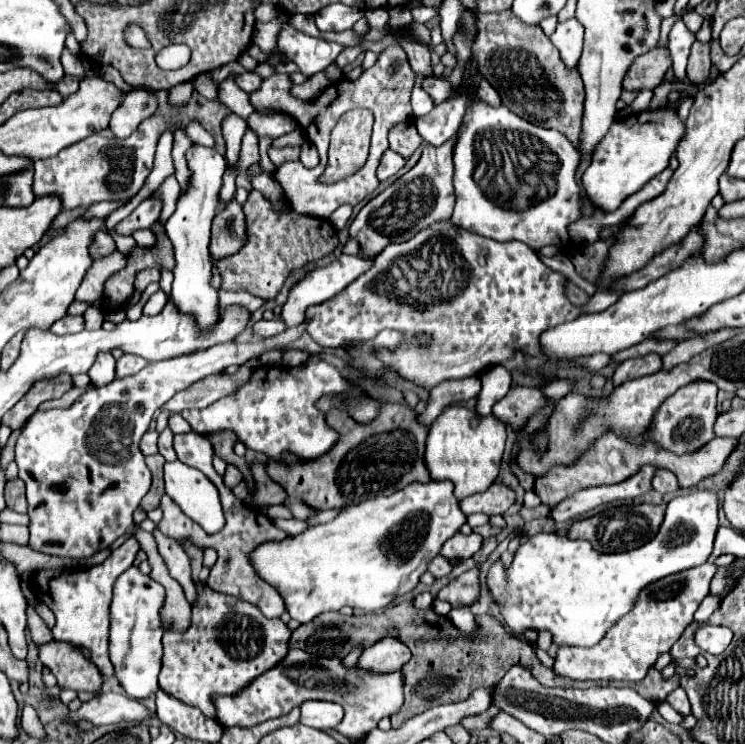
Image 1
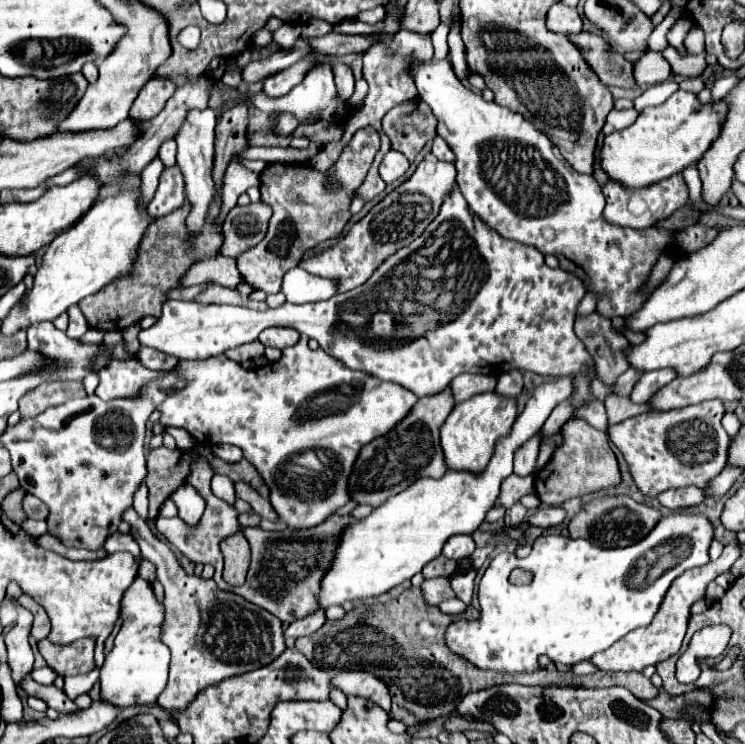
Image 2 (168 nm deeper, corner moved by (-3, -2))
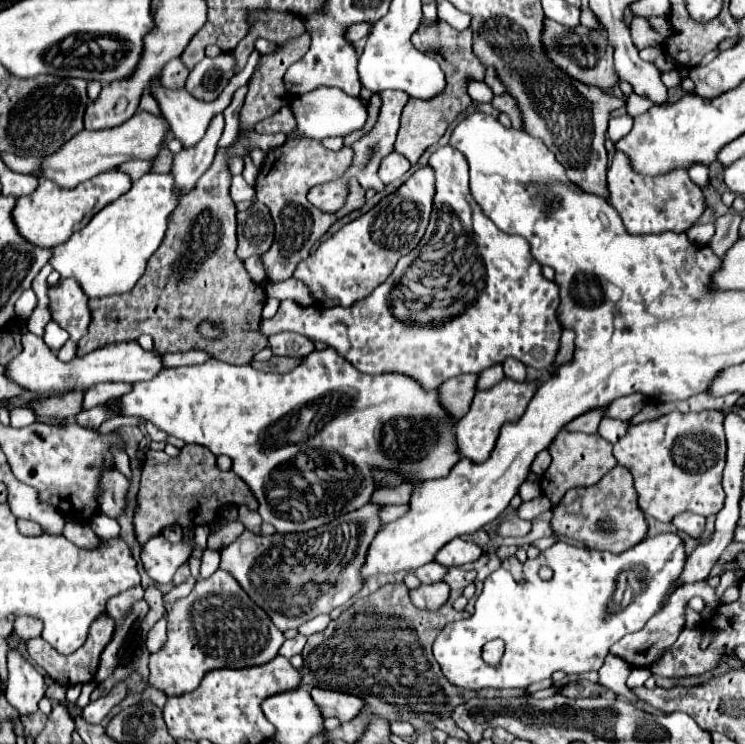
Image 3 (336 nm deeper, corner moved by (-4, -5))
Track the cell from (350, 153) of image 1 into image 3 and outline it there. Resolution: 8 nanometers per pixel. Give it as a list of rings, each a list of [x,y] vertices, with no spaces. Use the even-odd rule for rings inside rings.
[[[289,140],[265,156],[265,162],[255,182],[255,190],[257,190],[257,200],[271,210],[271,216],[275,222],[275,240],[271,248],[265,254],[261,254],[261,264],[267,272],[269,282],[281,282],[291,278],[297,264],[309,256],[311,246],[339,218],[347,216],[353,210],[359,210],[365,204],[365,190],[361,188],[357,178],[351,178],[349,198],[339,212],[325,214],[317,210],[313,204],[309,204],[307,200],[307,192],[313,186],[335,180],[341,174],[341,170],[347,170],[347,166],[351,164],[351,158],[353,158],[351,148],[341,148],[337,152],[331,152],[331,150],[325,150],[317,140]]]

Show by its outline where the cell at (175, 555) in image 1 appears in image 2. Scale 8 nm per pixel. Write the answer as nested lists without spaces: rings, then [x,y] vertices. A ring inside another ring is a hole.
[[[142,483],[138,489],[136,489],[136,495],[134,495],[134,509],[138,511],[140,517],[144,517],[146,521],[148,519],[148,488],[145,483]]]

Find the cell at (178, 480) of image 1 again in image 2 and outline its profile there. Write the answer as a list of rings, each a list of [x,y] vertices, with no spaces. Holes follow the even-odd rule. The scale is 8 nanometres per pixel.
[[[190,483],[178,487],[178,491],[170,499],[178,505],[178,517],[184,523],[192,527],[198,525],[204,511],[204,499],[198,495],[198,491],[194,491],[194,487],[190,487]]]

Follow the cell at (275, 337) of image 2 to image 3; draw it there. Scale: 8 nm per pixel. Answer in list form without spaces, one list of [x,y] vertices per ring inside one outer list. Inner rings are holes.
[[[279,332],[269,336],[269,346],[275,356],[293,356],[293,358],[303,358],[315,350],[309,338],[295,332]]]

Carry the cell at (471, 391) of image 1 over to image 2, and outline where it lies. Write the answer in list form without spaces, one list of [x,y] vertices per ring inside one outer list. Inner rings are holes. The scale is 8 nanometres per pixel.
[[[464,373],[458,375],[452,381],[452,393],[456,403],[458,401],[466,401],[476,393],[484,393],[484,391],[494,391],[496,387],[496,377],[494,375],[472,375],[472,373]]]

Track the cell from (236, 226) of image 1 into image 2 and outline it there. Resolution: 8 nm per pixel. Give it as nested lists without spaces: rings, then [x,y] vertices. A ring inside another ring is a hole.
[[[250,203],[246,207],[234,207],[224,221],[224,245],[222,255],[238,257],[250,247],[258,245],[266,231],[272,209],[266,203]]]

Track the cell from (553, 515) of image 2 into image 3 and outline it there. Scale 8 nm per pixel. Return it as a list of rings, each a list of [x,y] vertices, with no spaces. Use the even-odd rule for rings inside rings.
[[[519,516],[503,520],[501,526],[499,526],[499,534],[501,536],[525,536],[529,530],[531,530],[531,522],[529,520],[521,520]]]

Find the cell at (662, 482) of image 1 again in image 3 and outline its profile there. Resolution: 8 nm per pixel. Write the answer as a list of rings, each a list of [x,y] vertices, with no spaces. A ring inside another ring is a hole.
[[[683,512],[683,514],[677,514],[677,516],[673,518],[673,524],[677,526],[677,530],[687,532],[687,534],[699,538],[701,532],[703,532],[703,526],[705,526],[705,518],[699,516],[699,514]]]

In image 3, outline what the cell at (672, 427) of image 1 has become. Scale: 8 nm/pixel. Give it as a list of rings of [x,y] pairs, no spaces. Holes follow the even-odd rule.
[[[671,412],[667,416],[629,426],[627,434],[613,444],[613,456],[635,480],[639,506],[645,514],[671,522],[683,510],[701,516],[717,514],[723,508],[723,462],[727,460],[723,438],[723,412]]]

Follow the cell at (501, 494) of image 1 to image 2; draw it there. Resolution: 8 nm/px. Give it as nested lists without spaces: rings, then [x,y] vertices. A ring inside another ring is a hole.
[[[510,475],[506,479],[506,483],[502,483],[502,491],[498,497],[496,505],[504,505],[506,509],[510,509],[516,501],[520,501],[520,497],[534,493],[534,479],[532,477],[520,477],[520,475]]]

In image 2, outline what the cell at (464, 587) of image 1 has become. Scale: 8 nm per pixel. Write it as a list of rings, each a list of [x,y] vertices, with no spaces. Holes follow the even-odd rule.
[[[438,577],[438,579],[426,579],[422,583],[422,597],[428,605],[438,605],[444,599],[452,599],[454,591],[448,585],[446,577]]]

